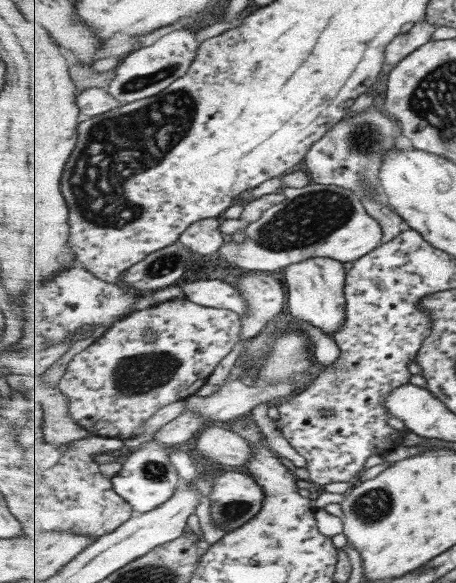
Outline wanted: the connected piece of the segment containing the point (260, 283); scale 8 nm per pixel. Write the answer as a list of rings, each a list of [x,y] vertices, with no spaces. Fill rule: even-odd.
[[[254,271],[240,276],[234,286],[246,297],[250,307],[250,314],[241,317],[243,329],[240,334],[240,340],[248,342],[264,329],[270,319],[282,312],[286,302],[284,283],[264,271]]]

